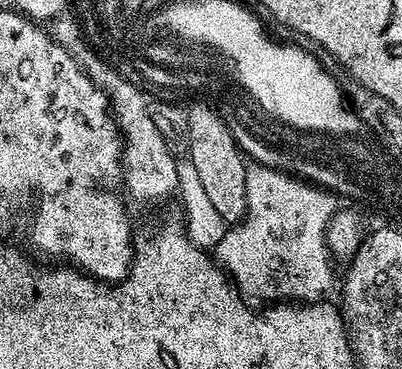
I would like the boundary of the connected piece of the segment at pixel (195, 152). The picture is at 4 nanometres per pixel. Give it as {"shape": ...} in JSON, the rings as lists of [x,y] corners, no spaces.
{"shape":[[[194,107],[185,112],[187,118],[187,140],[191,143],[189,158],[197,166],[197,174],[204,184],[208,197],[217,206],[217,214],[226,220],[228,225],[238,224],[247,209],[245,194],[245,174],[248,165],[232,136],[227,136],[224,123],[218,111],[208,107]]]}

